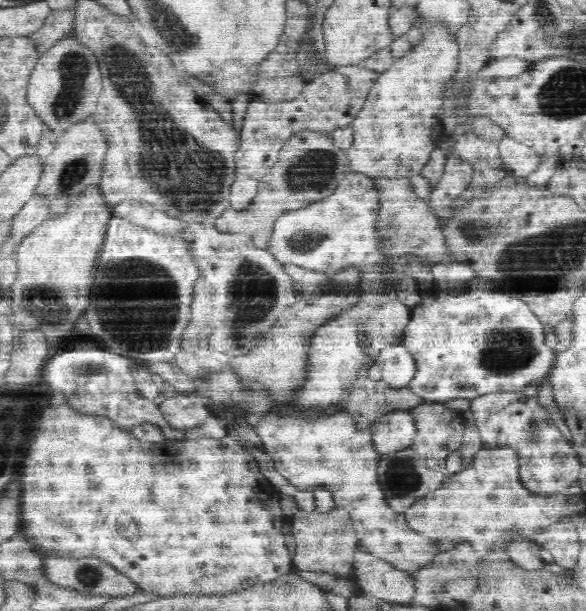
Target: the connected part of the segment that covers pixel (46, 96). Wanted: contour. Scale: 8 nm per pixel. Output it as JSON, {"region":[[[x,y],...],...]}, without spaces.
{"region":[[[72,31],[52,43],[31,71],[27,99],[35,113],[60,136],[77,119],[91,115],[103,91],[102,73],[95,52]]]}

